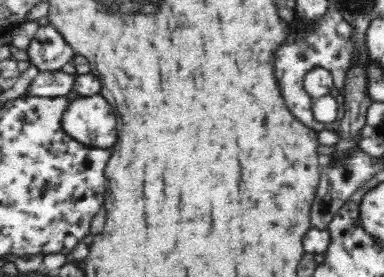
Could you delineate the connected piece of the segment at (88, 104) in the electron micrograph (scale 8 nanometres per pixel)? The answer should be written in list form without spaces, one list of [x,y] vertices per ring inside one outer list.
[[[100,94],[70,101],[60,119],[61,129],[72,139],[104,150],[116,143],[115,125],[116,115]]]

